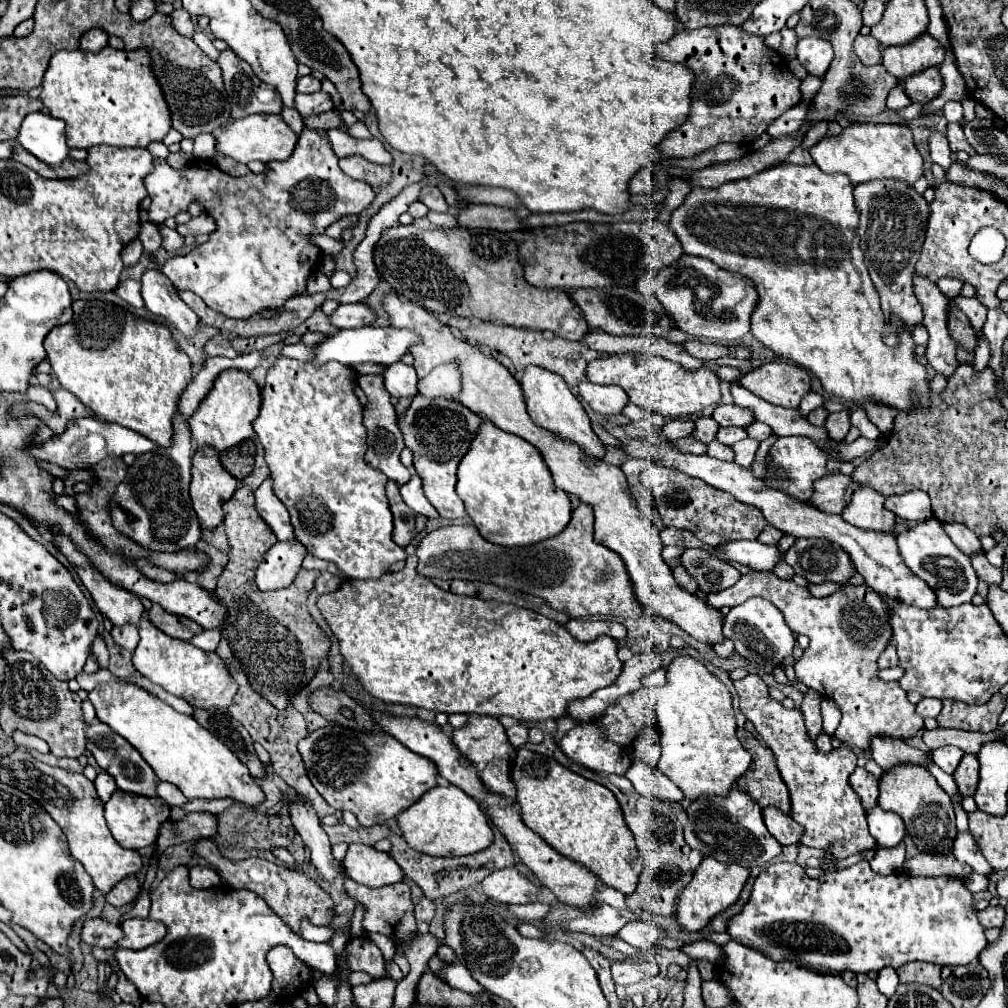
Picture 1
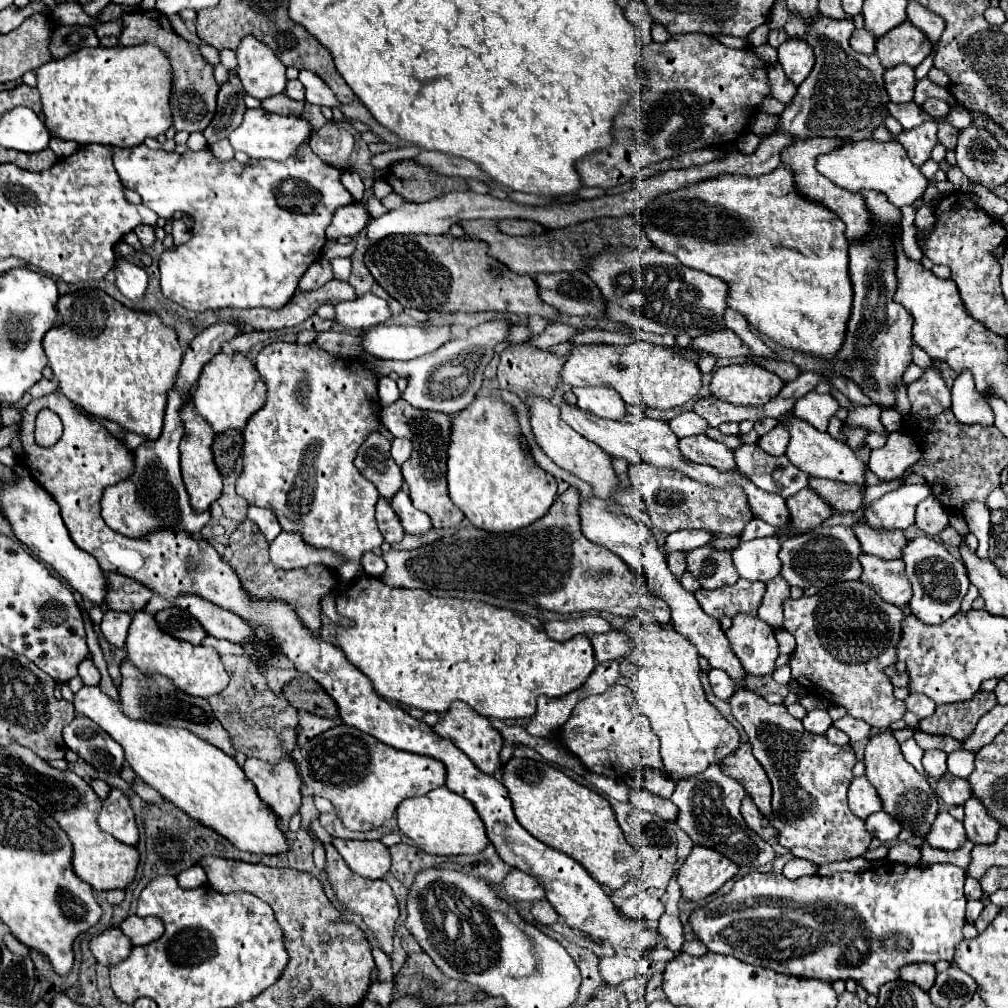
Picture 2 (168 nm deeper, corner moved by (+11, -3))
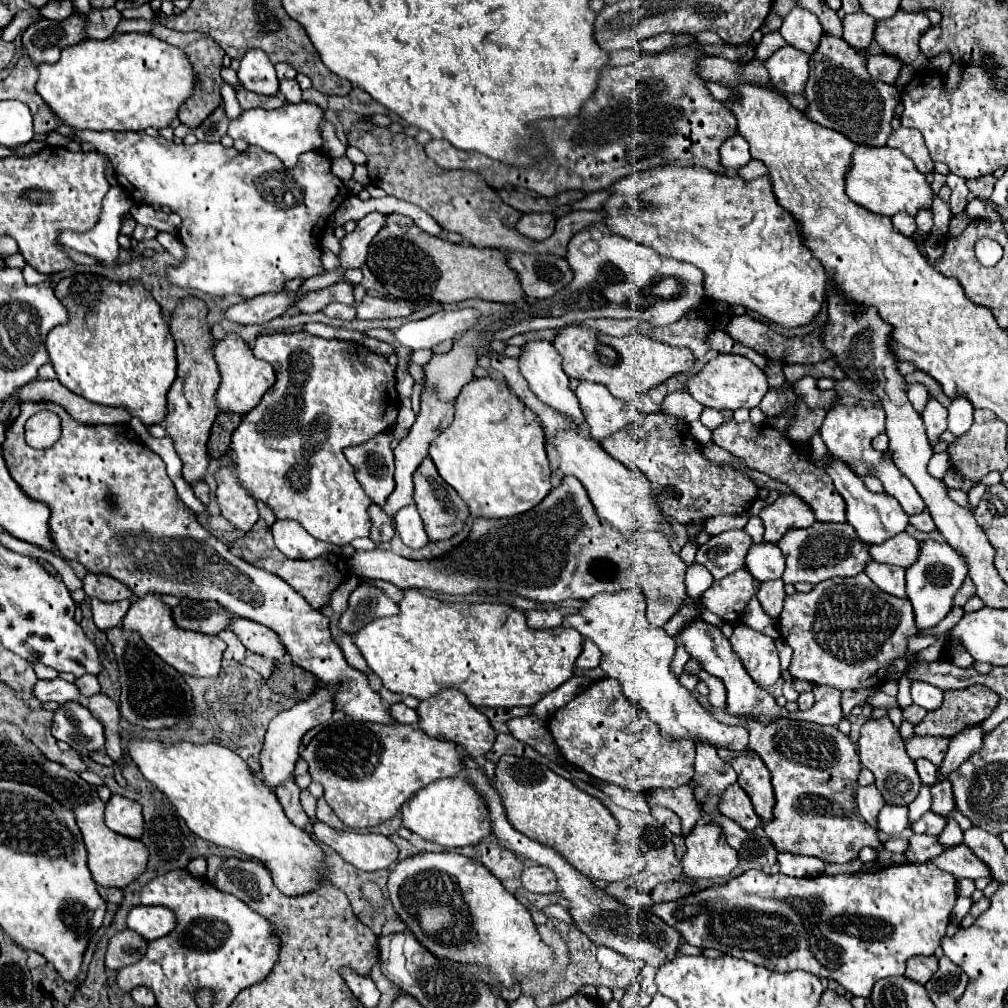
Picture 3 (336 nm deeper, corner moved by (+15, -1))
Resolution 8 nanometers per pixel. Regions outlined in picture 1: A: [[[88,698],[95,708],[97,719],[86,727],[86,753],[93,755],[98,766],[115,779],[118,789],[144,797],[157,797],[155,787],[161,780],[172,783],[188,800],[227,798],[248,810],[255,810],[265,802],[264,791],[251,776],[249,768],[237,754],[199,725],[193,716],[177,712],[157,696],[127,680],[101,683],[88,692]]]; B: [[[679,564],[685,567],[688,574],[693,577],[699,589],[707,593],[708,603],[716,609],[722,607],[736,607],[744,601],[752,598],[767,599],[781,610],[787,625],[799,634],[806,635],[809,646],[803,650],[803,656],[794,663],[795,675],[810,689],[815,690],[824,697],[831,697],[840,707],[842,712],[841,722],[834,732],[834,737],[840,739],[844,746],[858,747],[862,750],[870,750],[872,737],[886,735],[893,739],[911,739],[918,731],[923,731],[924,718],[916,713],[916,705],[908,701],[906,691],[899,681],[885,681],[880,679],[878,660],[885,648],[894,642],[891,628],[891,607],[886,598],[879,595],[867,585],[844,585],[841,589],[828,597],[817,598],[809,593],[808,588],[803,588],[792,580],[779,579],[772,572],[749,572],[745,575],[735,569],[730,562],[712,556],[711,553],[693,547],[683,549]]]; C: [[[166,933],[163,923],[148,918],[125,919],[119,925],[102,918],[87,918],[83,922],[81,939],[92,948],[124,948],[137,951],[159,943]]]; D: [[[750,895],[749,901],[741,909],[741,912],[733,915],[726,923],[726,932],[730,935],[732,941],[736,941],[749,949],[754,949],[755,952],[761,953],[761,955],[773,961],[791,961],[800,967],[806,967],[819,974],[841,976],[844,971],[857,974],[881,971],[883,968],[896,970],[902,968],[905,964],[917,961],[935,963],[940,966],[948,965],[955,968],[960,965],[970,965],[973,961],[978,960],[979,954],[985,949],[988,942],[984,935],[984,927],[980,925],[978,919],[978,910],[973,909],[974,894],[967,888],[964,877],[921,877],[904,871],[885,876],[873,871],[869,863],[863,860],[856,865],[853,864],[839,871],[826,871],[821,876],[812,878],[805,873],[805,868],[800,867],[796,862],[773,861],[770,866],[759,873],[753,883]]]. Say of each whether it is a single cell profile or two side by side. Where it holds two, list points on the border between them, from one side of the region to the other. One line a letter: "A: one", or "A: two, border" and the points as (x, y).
A: two, border (97, 719), (108, 724), (118, 732), (140, 754), (154, 774), (160, 779)
B: two, border (742, 576), (730, 586), (707, 594)
C: two, border (119, 925), (123, 931), (123, 935), (118, 942), (119, 947)
D: one

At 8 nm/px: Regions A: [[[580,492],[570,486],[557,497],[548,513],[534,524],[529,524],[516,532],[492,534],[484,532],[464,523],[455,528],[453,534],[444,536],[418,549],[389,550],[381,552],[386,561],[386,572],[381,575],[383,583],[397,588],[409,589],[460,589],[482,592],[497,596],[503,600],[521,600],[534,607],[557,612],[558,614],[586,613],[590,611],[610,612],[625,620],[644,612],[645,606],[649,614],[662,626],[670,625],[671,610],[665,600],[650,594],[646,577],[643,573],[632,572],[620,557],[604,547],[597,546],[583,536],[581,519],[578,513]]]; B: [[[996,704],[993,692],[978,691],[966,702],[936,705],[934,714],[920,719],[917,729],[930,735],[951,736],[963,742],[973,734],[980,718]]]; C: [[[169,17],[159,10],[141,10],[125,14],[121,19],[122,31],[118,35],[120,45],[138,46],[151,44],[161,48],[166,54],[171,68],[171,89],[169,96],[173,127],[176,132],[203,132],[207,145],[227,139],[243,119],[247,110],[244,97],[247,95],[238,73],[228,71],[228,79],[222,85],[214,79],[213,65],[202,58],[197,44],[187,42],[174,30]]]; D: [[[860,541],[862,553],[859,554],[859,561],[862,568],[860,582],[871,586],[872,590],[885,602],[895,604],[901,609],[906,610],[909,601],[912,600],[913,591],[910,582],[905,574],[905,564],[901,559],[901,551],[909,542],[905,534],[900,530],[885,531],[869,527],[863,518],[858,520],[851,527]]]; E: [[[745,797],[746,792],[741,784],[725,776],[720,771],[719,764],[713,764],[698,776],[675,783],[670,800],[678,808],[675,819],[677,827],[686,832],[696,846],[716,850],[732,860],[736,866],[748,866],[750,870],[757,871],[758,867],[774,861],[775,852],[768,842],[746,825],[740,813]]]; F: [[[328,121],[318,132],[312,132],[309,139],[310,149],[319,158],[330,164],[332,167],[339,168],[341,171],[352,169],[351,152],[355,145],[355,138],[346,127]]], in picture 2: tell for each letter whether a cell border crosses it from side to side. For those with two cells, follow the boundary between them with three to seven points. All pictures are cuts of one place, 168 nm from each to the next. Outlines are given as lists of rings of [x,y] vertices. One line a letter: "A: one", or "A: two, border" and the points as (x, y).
A: one
B: one
C: two, border (219, 85), (216, 92), (214, 115), (204, 130)
D: two, border (862, 551), (878, 555), (883, 559), (900, 559)
E: one
F: one

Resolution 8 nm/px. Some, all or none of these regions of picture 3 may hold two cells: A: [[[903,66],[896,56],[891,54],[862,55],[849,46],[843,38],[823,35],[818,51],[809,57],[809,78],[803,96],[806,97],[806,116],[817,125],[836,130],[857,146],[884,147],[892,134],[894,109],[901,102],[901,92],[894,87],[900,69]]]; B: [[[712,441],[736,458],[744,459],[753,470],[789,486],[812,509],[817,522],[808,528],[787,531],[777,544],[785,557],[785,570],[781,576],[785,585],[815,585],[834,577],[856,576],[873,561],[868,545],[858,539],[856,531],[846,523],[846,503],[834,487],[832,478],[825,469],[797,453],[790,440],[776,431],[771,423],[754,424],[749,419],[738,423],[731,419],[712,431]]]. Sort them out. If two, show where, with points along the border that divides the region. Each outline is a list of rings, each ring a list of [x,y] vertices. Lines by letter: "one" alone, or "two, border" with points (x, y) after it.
A: two, border (867, 55), (865, 60), (867, 71), (875, 79), (893, 85)
B: two, border (817, 521), (831, 522), (845, 523)

